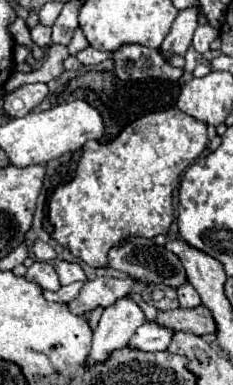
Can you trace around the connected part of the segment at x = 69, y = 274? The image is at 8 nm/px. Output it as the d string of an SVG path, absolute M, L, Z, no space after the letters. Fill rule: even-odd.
M60 261L56 265L56 273L60 277L60 285L70 285L70 283L76 283L76 281L86 281L86 275L84 275L84 271L82 271L82 267L78 263Z

